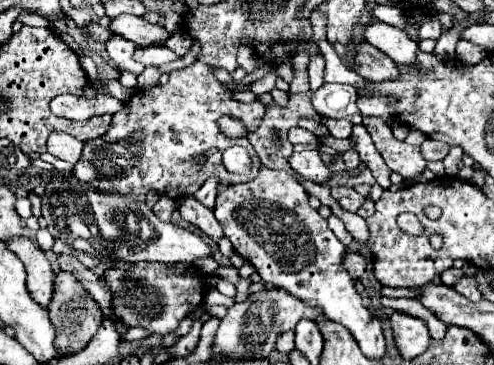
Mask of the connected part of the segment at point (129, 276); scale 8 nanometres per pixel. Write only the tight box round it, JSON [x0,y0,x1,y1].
[105,261,205,335]

